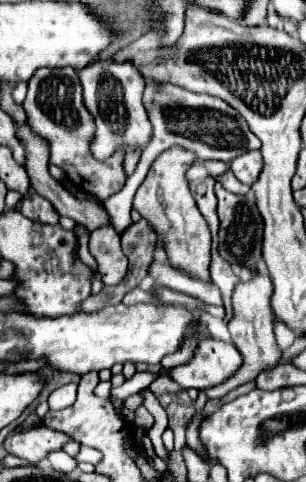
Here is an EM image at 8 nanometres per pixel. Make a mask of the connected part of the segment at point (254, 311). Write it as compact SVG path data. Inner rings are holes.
M257 274L255 278L251 278L249 282L241 282L237 284L235 292L233 292L233 308L235 308L235 316L229 322L229 332L231 332L231 340L233 344L239 348L241 356L243 356L243 364L237 370L237 376L229 376L229 380L225 380L225 384L219 384L217 388L209 388L207 396L209 398L221 398L225 396L229 390L251 382L257 378L259 372L271 370L279 364L281 360L281 350L275 342L275 334L273 334L273 312L269 306L269 298L271 298L273 286L271 280L263 274Z

